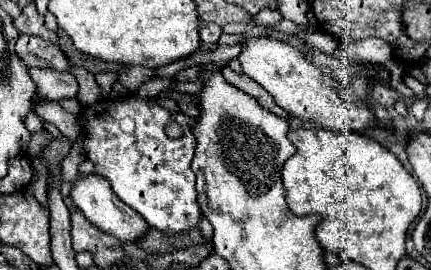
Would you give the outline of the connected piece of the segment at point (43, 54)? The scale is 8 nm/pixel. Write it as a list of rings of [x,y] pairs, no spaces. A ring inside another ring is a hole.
[[[20,36],[16,42],[16,54],[26,64],[26,68],[68,70],[68,62],[60,48],[38,36]]]

